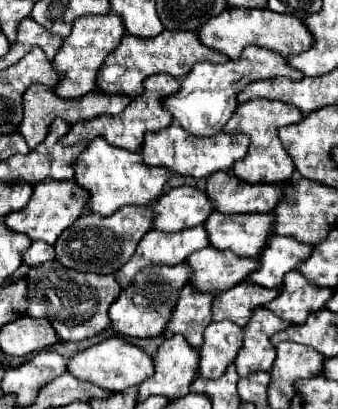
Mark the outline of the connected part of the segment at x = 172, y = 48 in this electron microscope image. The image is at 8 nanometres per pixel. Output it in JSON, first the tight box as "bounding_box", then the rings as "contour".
{"bounding_box":[98,29,226,95],"contour":[[[164,29],[160,35],[152,39],[140,39],[134,35],[124,35],[122,43],[112,51],[106,61],[102,63],[102,69],[98,73],[98,89],[104,93],[122,93],[122,95],[142,95],[144,91],[144,79],[156,73],[168,73],[176,79],[184,79],[192,67],[200,61],[210,63],[226,63],[226,55],[220,51],[214,51],[210,47],[204,47],[198,39],[198,31],[168,31]]]}

